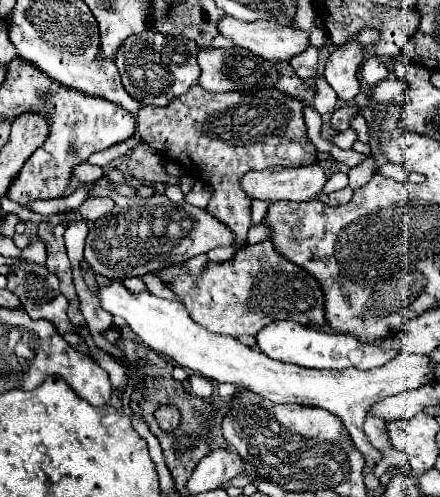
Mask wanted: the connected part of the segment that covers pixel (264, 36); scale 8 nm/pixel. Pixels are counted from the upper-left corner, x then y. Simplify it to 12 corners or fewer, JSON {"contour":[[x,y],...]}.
{"contour":[[275,19],[219,21],[221,35],[275,63],[309,47],[309,31]]}

